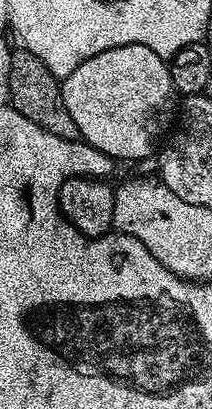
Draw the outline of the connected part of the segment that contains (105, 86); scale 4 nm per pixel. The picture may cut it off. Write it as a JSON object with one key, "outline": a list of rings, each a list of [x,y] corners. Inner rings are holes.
{"outline":[[[145,45],[115,46],[113,49],[95,54],[82,62],[69,77],[63,79],[60,87],[62,100],[65,101],[65,107],[74,124],[77,125],[80,138],[121,163],[143,159],[152,151],[161,126],[167,121],[170,122],[175,103],[175,90],[168,62]]]}

